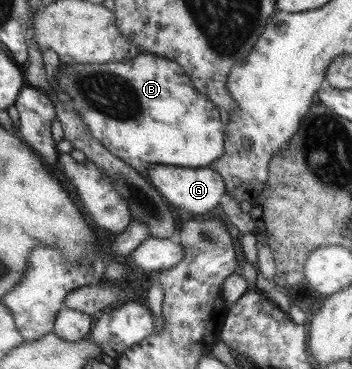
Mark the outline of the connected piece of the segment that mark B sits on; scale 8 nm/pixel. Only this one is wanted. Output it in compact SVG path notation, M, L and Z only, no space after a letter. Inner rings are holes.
M140 53L129 61L62 64L50 77L55 91L71 98L90 134L143 176L156 164L208 167L225 151L224 124L208 96L194 88L180 63Z

